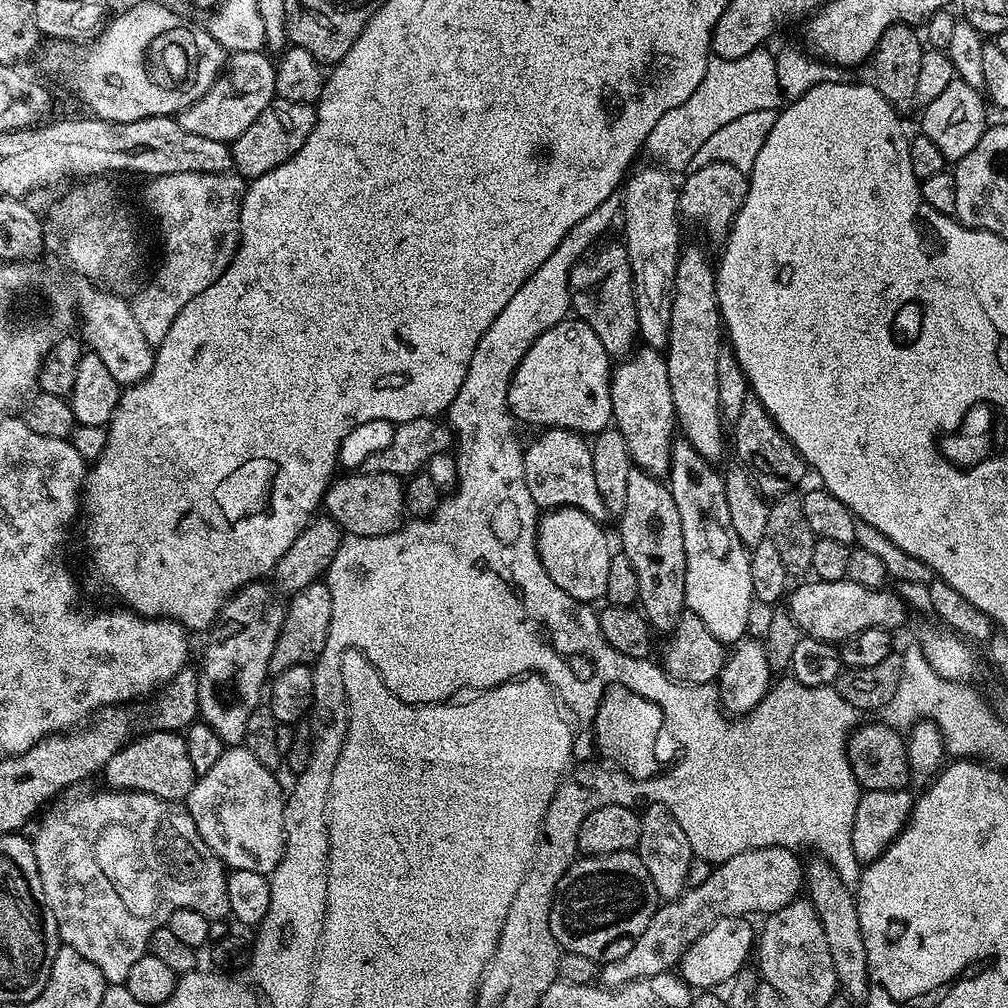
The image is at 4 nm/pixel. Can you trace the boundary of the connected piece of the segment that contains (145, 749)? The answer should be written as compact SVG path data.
M159 730L145 731L145 736L137 735L128 741L124 747L114 753L108 763L102 769L102 777L109 789L127 790L130 792L145 792L154 794L160 800L170 800L173 802L187 801L190 790L195 786L198 775L186 748L185 737L180 732L161 732Z

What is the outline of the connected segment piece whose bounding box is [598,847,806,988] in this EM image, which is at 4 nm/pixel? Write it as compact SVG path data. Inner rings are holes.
M755 848L734 854L734 858L730 858L725 864L715 865L706 878L706 882L691 885L675 900L661 903L657 907L654 918L650 918L650 926L646 926L646 930L642 930L642 934L634 942L634 946L630 946L627 954L622 954L622 958L605 964L599 969L599 983L610 988L617 988L626 982L634 982L638 978L650 978L650 974L673 971L679 965L685 950L694 946L694 942L698 942L698 938L702 938L702 934L706 934L706 930L710 930L710 926L714 926L714 922L731 916L748 918L753 915L751 912L767 914L782 910L782 906L786 906L791 900L795 900L801 895L806 884L804 864L796 856L799 855L791 848Z

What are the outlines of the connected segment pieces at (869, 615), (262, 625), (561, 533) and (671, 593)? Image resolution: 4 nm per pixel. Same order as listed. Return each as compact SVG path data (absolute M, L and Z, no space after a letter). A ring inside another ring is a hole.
M817 580L812 584L800 584L786 596L786 610L794 618L801 633L819 640L843 642L862 630L886 628L897 630L908 620L908 608L904 600L884 588L858 586L858 582L842 580ZM796 588L796 589L795 589Z
M253 582L225 600L219 623L210 632L212 641L205 646L204 657L198 663L198 716L225 746L243 745L246 722L250 714L261 707L262 689L270 676L272 654L286 608L276 601L277 593L269 588L264 582Z
M554 508L545 511L539 517L536 526L536 549L540 555L542 566L546 566L546 574L554 578L554 586L566 590L570 598L585 602L603 601L607 594L609 581L610 562L614 548L608 545L608 536L600 529L600 524L595 520L592 512L584 512L580 508Z
M634 470L626 485L626 510L622 510L618 524L619 547L637 574L638 604L644 619L657 633L671 633L678 618L686 611L686 549L683 545L682 520L669 485L663 479Z

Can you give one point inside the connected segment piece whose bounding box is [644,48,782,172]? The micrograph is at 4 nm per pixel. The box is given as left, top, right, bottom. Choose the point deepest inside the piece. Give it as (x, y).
(730, 88)

